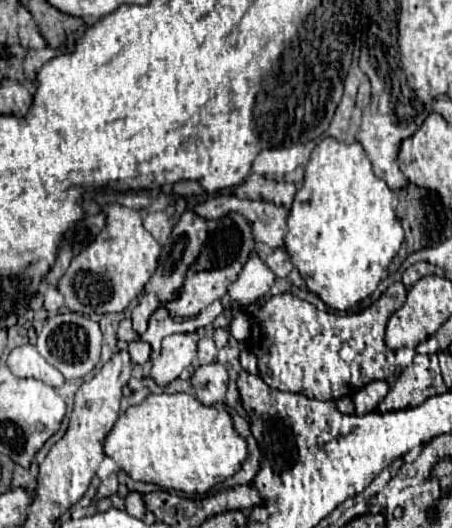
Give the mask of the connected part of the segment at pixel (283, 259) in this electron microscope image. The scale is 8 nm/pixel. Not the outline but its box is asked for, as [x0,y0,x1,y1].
[265,249,293,279]

